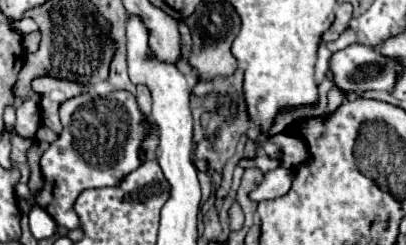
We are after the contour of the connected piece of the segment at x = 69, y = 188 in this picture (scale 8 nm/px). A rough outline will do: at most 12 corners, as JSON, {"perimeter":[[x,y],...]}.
{"perimeter":[[129,91],[61,103],[35,203],[77,229],[77,195],[141,165]]}

